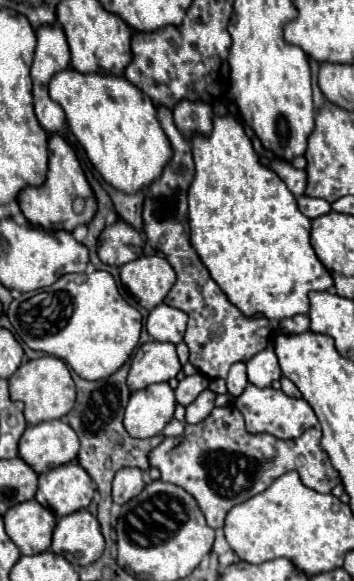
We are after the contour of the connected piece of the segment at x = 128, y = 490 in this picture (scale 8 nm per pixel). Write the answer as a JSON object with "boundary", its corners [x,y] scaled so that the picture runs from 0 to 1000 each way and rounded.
{"boundary":[[[333,809],[328,823],[316,826],[316,861],[328,867],[356,867],[362,861],[373,861],[384,850],[395,850],[395,843],[407,843],[407,826],[401,826],[401,812],[395,809]]]}

